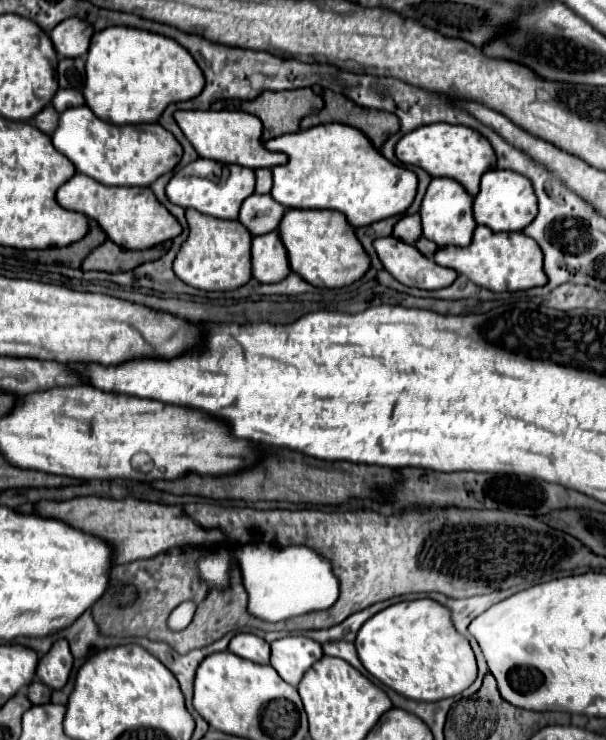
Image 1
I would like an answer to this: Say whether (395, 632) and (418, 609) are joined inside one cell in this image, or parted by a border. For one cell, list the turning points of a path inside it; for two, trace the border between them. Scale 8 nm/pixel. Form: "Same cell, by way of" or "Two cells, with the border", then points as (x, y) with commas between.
Same cell, by way of (402, 632), (405, 624)

